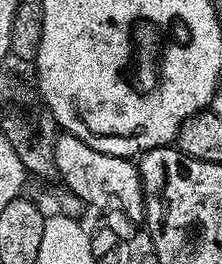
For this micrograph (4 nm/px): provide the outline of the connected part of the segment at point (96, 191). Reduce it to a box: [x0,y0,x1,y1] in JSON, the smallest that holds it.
[54,134,144,222]

